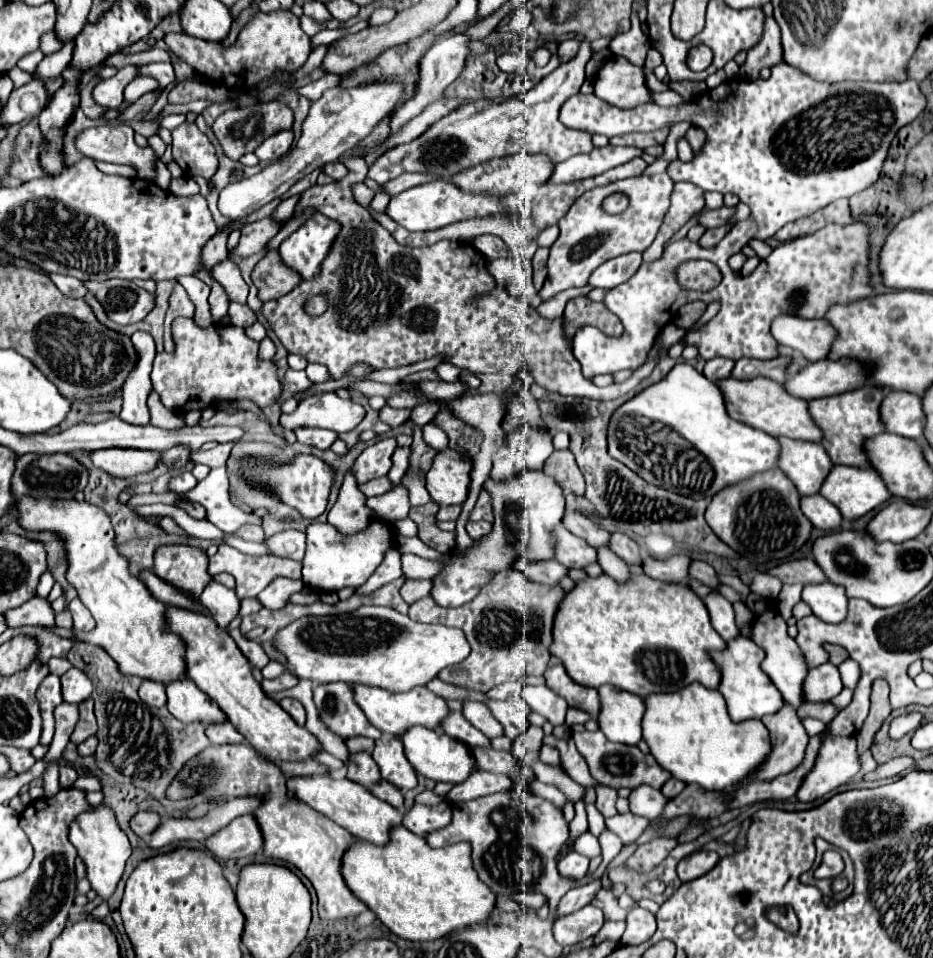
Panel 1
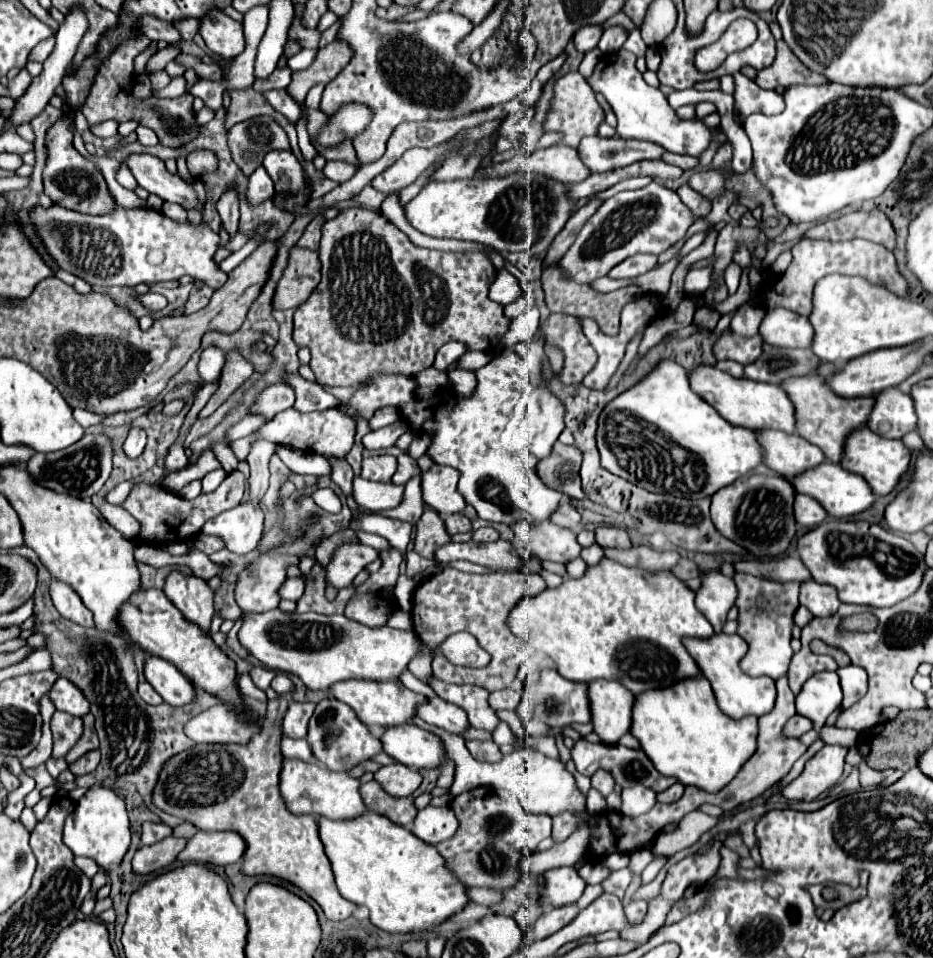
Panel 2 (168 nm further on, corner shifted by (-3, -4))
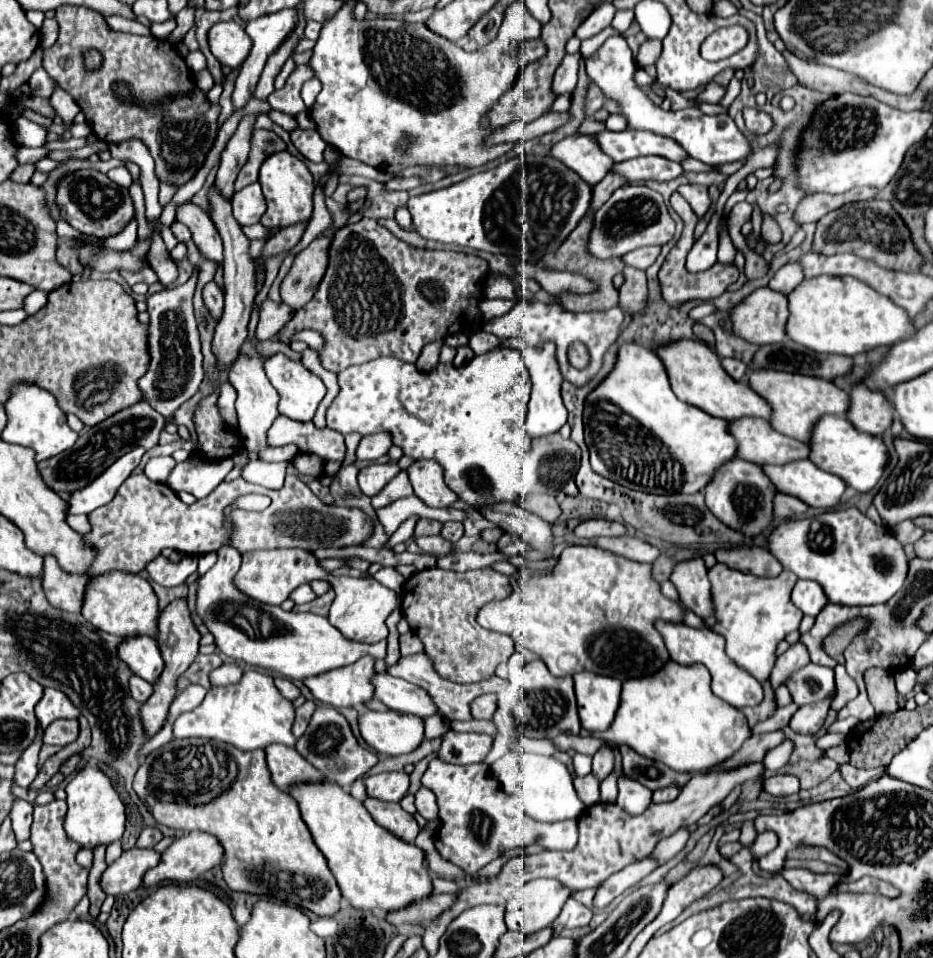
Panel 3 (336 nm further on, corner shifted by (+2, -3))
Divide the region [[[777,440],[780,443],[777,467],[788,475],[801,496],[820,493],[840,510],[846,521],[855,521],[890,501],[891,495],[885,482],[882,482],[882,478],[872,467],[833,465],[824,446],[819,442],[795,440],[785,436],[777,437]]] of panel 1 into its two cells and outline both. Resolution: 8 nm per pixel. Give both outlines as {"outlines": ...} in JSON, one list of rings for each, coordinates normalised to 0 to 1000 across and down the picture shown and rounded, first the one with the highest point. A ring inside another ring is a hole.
{"outlines":[[[[833,456],[836,474],[833,487],[851,504],[859,518],[878,515],[892,489],[892,480],[881,462]]],[[[892,485],[887,497],[881,503],[878,515],[900,532],[900,537],[902,537],[904,542],[907,544],[916,544],[927,539],[930,534],[932,535],[932,533],[941,528],[949,527],[955,521],[949,503],[945,503],[945,499],[942,498],[941,493],[936,491],[935,487],[924,489]]]]}

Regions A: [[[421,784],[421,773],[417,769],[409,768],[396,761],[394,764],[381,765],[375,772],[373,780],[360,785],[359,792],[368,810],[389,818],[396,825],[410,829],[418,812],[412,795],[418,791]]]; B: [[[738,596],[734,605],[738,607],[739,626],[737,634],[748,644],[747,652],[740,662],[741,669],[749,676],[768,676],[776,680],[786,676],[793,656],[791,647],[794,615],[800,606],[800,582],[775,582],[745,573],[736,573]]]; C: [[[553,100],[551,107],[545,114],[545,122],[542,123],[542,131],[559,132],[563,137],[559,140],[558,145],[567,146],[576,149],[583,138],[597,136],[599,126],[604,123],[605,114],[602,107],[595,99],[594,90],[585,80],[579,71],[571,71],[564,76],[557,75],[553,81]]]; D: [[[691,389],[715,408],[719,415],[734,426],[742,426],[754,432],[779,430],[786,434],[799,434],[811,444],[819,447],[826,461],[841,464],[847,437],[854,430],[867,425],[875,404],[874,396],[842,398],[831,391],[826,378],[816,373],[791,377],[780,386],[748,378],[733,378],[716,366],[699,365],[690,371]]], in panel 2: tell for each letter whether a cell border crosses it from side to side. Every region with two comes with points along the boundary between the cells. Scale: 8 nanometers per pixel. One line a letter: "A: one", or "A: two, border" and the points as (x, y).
A: two, border (374, 778), (392, 795), (411, 797)
B: one
C: one
D: two, border (780, 385), (793, 402), (796, 432)

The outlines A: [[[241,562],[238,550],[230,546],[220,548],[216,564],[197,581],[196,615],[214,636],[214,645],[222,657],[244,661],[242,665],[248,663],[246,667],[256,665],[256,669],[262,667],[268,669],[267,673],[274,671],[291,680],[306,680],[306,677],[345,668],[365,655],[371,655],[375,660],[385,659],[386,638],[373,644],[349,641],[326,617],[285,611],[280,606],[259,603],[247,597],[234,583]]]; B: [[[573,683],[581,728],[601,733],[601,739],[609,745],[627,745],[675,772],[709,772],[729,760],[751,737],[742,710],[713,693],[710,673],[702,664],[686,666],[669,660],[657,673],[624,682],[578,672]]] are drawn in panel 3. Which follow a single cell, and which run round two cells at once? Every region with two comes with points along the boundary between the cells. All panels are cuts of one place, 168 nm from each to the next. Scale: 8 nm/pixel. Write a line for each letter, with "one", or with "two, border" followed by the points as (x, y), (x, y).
A: one
B: two, border (622, 682), (620, 699), (613, 721), (601, 733)

